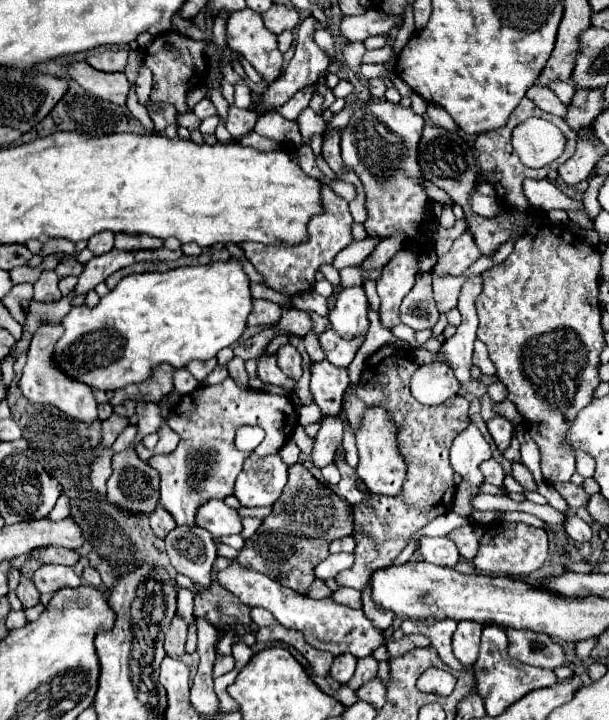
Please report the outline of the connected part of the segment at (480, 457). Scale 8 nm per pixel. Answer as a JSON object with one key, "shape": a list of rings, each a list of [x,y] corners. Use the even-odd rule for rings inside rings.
{"shape":[[[470,423],[466,431],[462,431],[450,449],[450,463],[458,475],[462,475],[460,485],[456,487],[456,495],[452,501],[452,511],[460,517],[468,519],[472,513],[472,499],[480,493],[480,485],[484,475],[480,471],[480,463],[490,459],[492,451],[486,439],[480,435],[478,427]]]}

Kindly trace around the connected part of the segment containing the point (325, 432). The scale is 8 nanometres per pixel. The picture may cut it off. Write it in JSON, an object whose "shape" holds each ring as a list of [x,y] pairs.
{"shape":[[[340,417],[336,419],[324,419],[320,423],[320,431],[314,437],[314,449],[310,455],[310,461],[314,467],[322,469],[332,463],[336,447],[342,443],[342,421]]]}

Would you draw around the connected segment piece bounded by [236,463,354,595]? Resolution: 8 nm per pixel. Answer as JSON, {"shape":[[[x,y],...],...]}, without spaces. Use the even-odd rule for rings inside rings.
{"shape":[[[292,465],[288,473],[288,483],[280,499],[274,503],[272,513],[264,519],[258,533],[246,539],[236,561],[242,567],[260,571],[304,595],[314,581],[312,569],[328,557],[328,545],[354,531],[352,507],[332,493],[332,489],[326,489],[320,481],[316,481],[302,465]]]}

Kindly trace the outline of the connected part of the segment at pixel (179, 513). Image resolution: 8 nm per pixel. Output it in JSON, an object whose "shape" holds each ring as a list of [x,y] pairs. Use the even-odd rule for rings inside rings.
{"shape":[[[230,377],[218,385],[212,387],[198,387],[192,393],[184,395],[178,405],[172,407],[168,425],[180,435],[178,447],[168,453],[168,455],[152,455],[148,463],[160,473],[160,505],[174,517],[176,525],[198,525],[196,523],[196,509],[204,505],[210,499],[226,499],[234,495],[234,481],[238,473],[242,471],[242,463],[248,457],[248,453],[242,453],[234,445],[234,433],[240,425],[258,425],[266,431],[266,439],[254,453],[258,455],[272,455],[278,453],[280,447],[286,443],[286,439],[292,435],[296,427],[296,409],[292,401],[284,395],[274,395],[274,393],[260,393],[252,389],[242,389],[238,387]]]}

